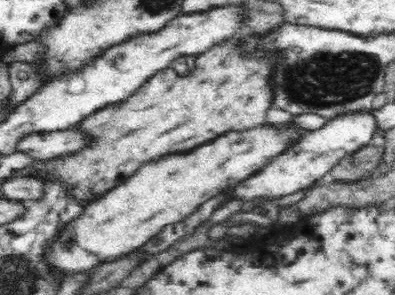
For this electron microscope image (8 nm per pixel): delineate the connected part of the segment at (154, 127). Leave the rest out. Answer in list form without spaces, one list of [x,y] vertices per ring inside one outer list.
[[[244,31],[237,37],[213,45],[208,51],[197,54],[194,69],[184,77],[179,77],[170,67],[162,72],[156,72],[131,96],[87,115],[72,127],[75,131],[86,135],[84,149],[48,161],[34,159],[34,163],[26,173],[44,182],[64,184],[69,188],[69,195],[76,201],[85,203],[118,187],[124,182],[122,177],[132,177],[148,161],[158,161],[160,157],[170,153],[190,152],[230,130],[240,131],[264,124],[266,112],[271,108],[271,87],[268,82],[271,63],[266,59],[258,59],[258,55],[264,54],[256,54],[256,38],[252,33]]]

